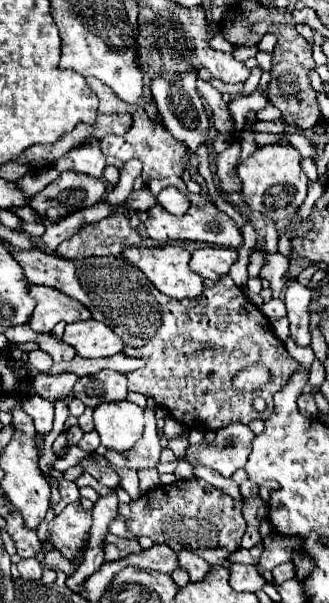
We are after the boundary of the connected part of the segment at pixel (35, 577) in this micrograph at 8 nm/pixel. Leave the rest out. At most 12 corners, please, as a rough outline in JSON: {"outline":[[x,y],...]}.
{"outline":[[35,557],[17,563],[21,577],[39,581],[43,567]]}

